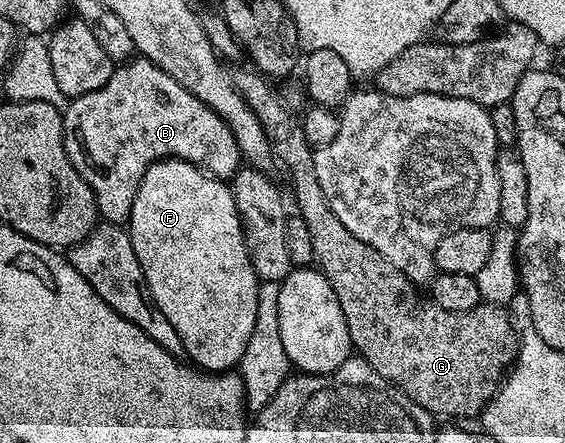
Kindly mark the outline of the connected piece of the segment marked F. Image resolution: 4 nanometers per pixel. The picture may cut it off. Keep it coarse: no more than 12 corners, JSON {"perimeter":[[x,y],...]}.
{"perimeter":[[146,169],[126,230],[208,373],[239,368],[261,281],[231,186]]}

